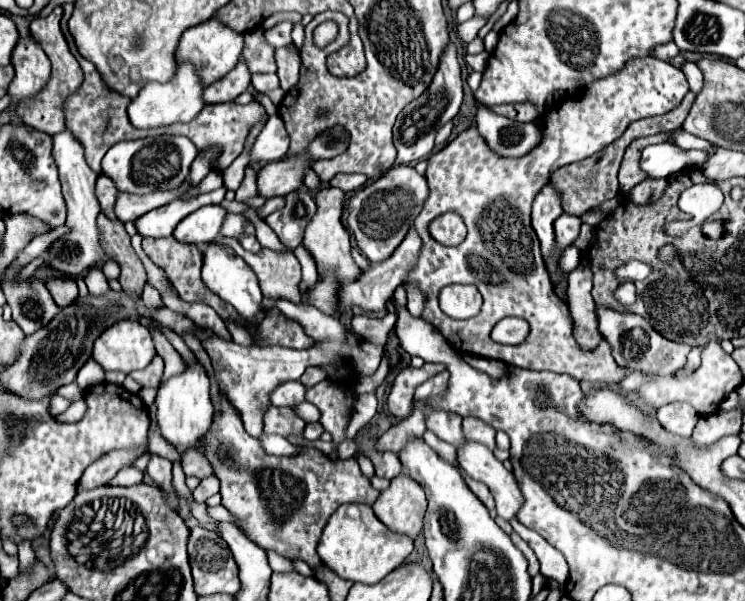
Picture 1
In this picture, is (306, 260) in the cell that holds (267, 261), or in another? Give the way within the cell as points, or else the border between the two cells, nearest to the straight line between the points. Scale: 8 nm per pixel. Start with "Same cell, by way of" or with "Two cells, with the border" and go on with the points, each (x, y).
Two cells, with the border (293, 251), (293, 253), (296, 255), (296, 258), (298, 258), (299, 260), (299, 265), (301, 265), (301, 282), (299, 285), (299, 289), (305, 297)

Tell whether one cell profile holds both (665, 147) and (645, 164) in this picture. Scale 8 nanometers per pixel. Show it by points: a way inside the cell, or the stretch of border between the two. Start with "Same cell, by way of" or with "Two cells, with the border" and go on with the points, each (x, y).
Same cell, by way of (647, 164)

